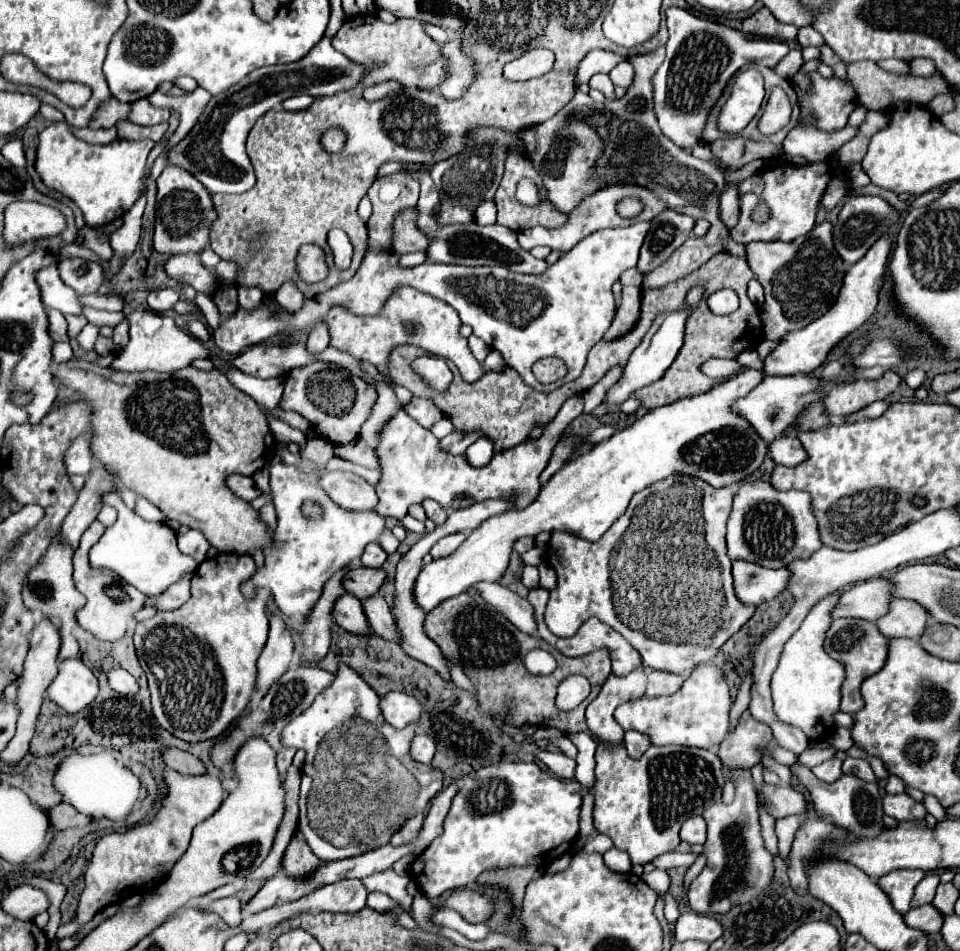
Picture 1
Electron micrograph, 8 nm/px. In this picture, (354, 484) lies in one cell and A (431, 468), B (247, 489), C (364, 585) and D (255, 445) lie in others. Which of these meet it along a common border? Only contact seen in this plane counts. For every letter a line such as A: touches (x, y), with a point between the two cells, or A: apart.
A: touches (377, 497)
B: apart
C: apart
D: apart

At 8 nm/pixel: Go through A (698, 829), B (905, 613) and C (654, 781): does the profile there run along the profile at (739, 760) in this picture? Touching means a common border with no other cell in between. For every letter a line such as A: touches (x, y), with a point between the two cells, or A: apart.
A: apart
B: apart
C: touches (719, 757)

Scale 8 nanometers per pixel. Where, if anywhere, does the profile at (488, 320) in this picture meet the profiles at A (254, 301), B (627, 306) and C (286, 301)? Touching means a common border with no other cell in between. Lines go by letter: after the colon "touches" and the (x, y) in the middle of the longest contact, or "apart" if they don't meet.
A: touches (249, 310)
B: touches (609, 326)
C: touches (292, 313)

